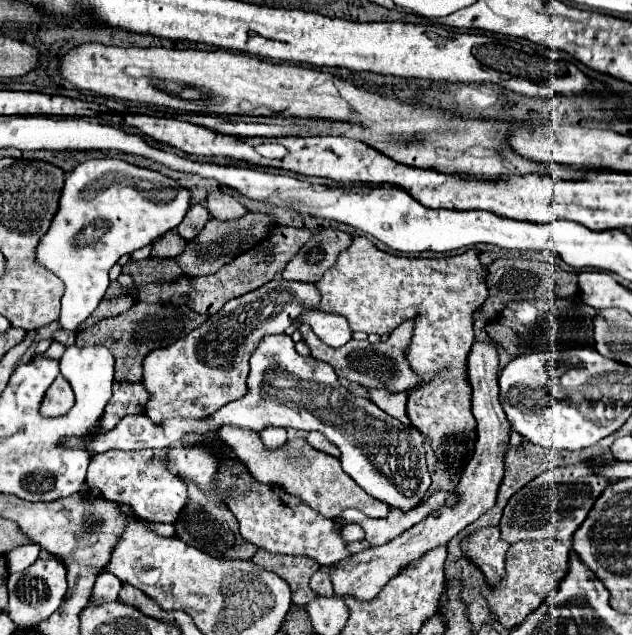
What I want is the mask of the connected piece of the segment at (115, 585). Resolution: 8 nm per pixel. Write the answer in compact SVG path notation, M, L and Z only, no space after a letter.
M99 574L95 588L93 588L93 598L97 602L109 602L109 600L117 600L117 592L121 588L121 580L117 580L117 576L113 574Z

